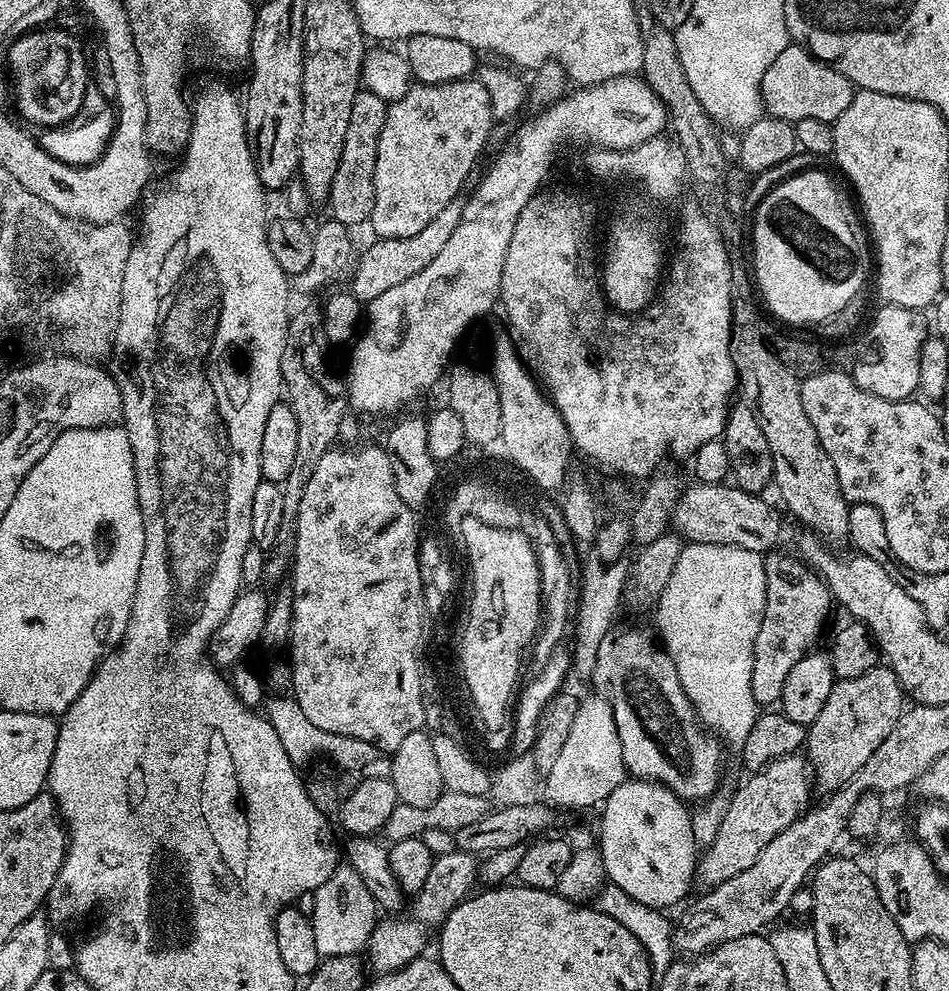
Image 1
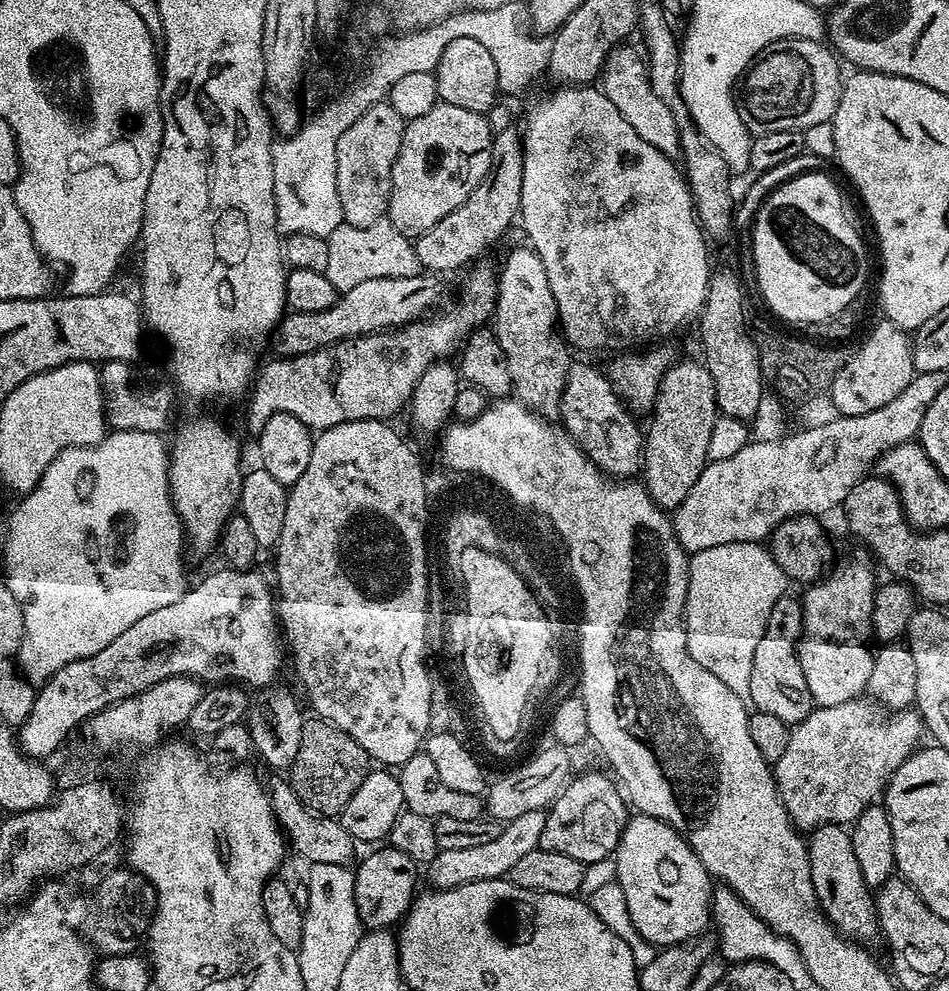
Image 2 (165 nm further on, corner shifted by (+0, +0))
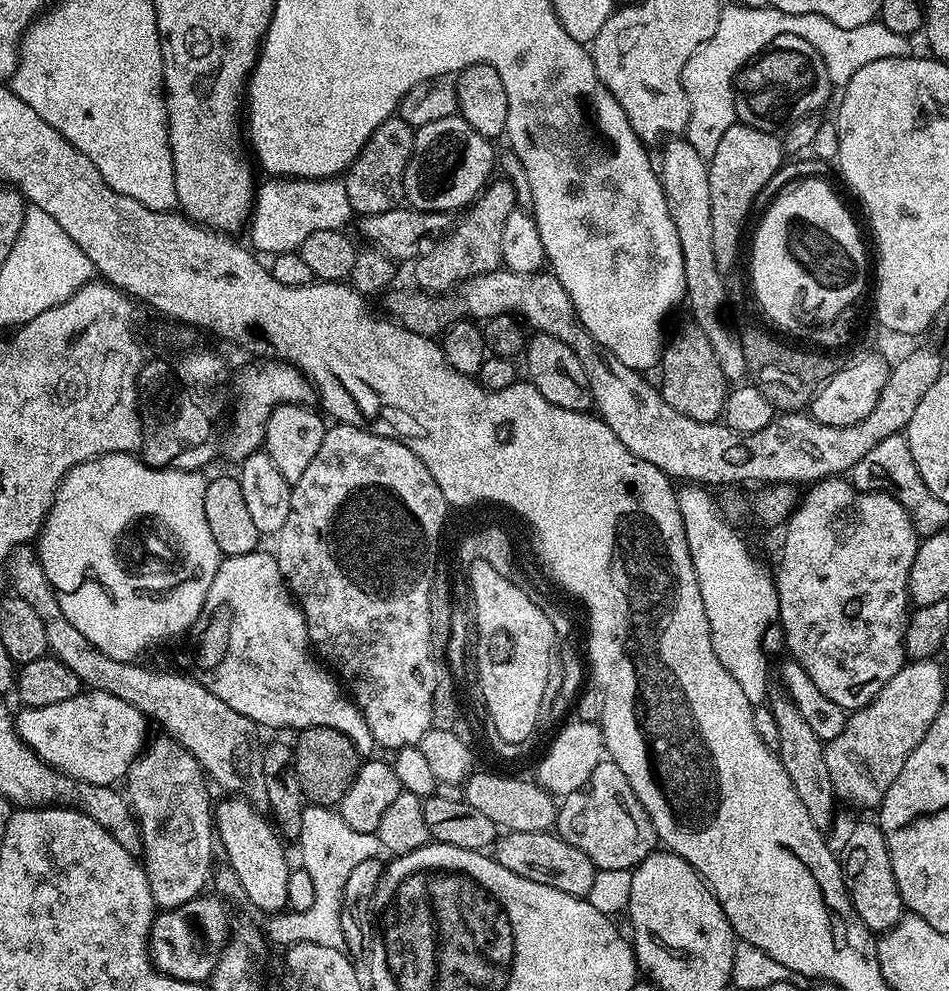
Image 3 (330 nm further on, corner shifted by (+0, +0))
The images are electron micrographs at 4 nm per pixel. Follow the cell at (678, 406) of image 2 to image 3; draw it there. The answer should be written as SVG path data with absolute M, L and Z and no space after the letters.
M686 322L663 345L659 371L664 371L658 379L660 393L678 410L678 414L686 414L686 418L694 418L694 422L716 422L724 411L724 399L730 391L729 381L722 374L722 366L718 366L718 358L714 358L714 346L706 338L706 333L693 322Z

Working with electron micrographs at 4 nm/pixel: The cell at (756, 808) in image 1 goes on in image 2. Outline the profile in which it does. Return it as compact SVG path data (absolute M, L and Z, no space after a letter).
M871 698L838 702L838 706L813 707L812 713L792 728L786 754L774 762L776 789L788 817L800 830L811 830L819 824L851 825L875 801L872 799L885 791L898 765L917 751L920 735L925 732L919 712L885 710Z

